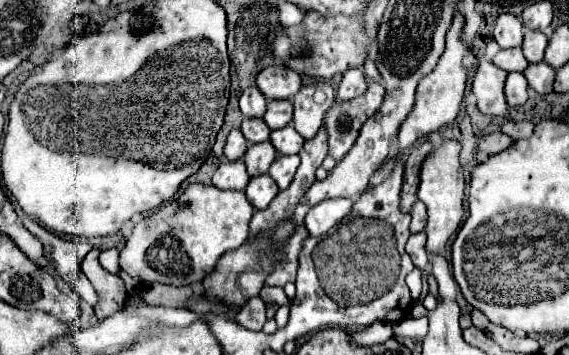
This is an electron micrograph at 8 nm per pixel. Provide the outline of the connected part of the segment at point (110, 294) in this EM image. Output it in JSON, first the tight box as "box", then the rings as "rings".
{"box":[81,247,127,321],"rings":[[[93,247],[87,253],[85,261],[81,263],[81,269],[99,293],[99,303],[95,305],[95,315],[97,315],[99,321],[103,321],[123,307],[123,301],[125,301],[127,293],[125,293],[125,283],[117,275],[105,271],[99,265],[99,261],[97,261],[99,253],[101,253],[101,249]]]}

